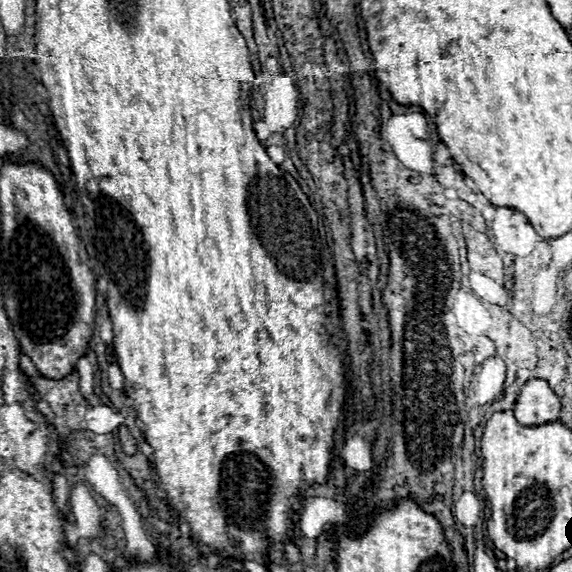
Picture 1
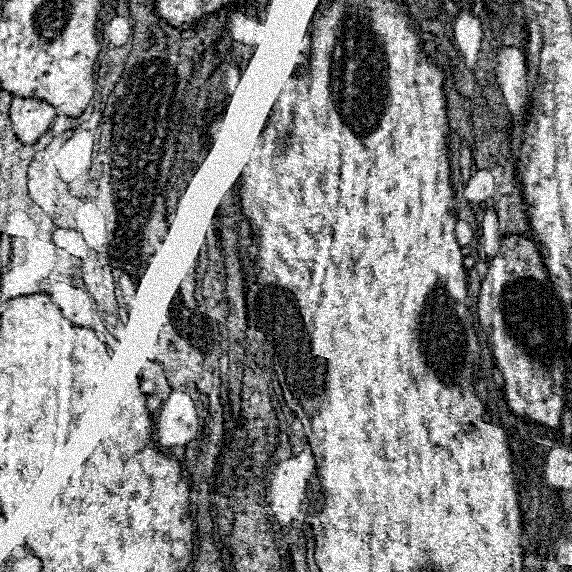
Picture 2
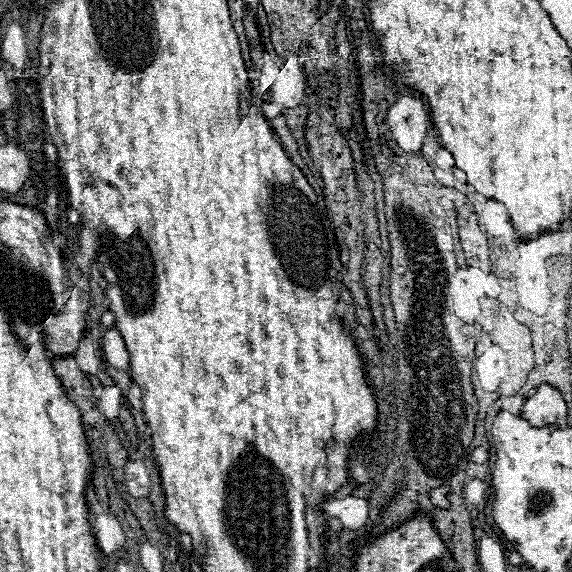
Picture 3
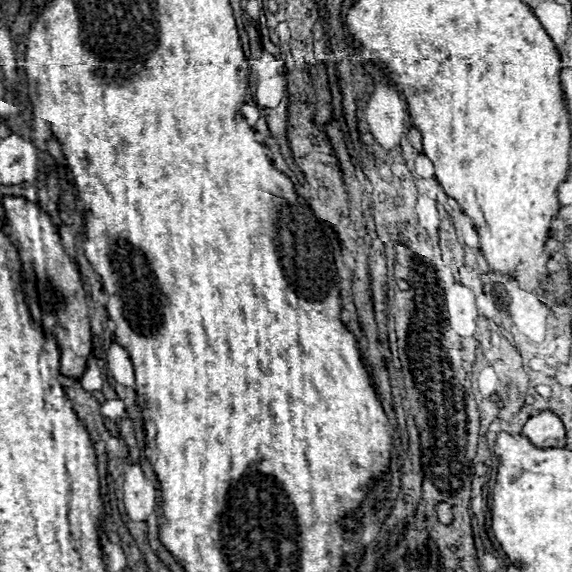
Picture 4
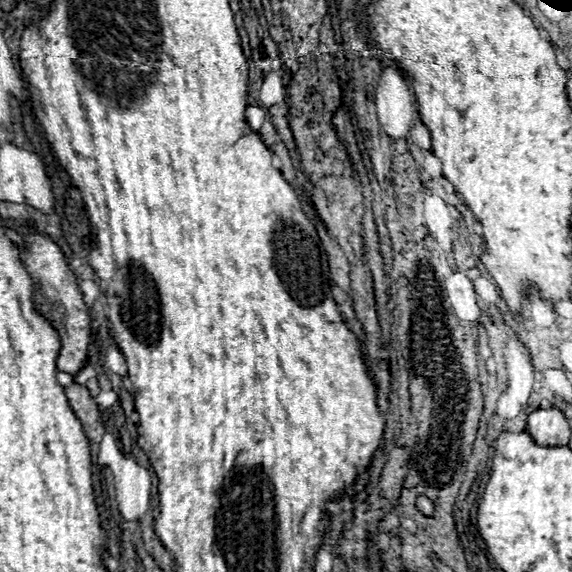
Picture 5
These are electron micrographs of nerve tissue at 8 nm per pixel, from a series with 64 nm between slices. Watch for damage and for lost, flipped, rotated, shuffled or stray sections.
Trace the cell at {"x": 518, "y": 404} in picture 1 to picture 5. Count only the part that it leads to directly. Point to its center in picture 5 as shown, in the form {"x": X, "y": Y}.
{"x": 548, "y": 427}

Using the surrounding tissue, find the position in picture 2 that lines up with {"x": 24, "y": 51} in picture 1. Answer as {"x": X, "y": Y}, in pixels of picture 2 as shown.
{"x": 534, "y": 565}

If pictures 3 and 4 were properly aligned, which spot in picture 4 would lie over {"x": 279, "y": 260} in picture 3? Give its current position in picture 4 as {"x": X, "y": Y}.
{"x": 283, "y": 265}

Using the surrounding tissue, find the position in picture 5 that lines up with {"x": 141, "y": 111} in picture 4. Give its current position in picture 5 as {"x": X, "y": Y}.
{"x": 147, "y": 119}

